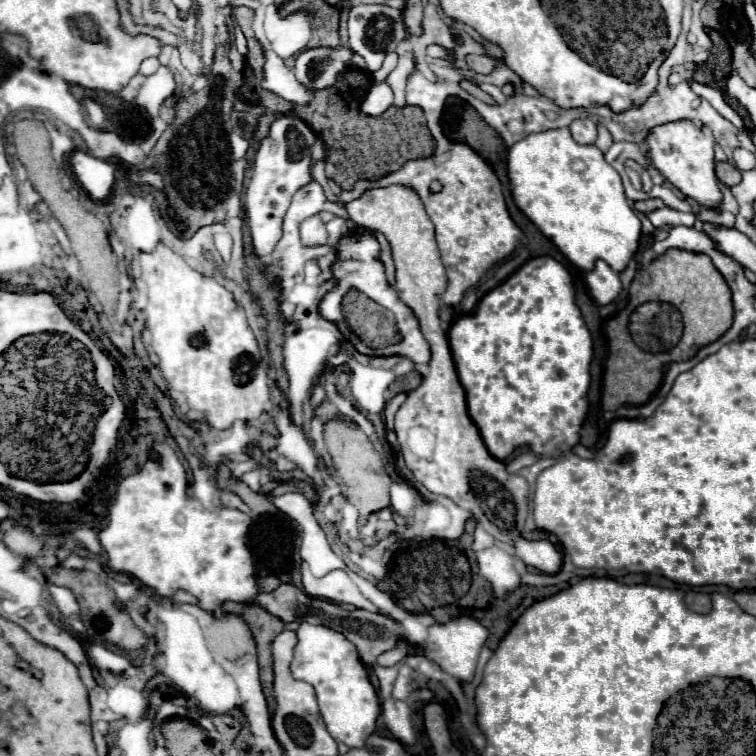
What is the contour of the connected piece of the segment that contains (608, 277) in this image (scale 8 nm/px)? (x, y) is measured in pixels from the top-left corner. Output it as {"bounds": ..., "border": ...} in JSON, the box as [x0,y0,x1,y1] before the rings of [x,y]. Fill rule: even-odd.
{"bounds":[586,260,622,306],"border":[[[602,260],[596,262],[596,268],[586,274],[586,286],[600,306],[614,302],[622,292],[620,276]]]}

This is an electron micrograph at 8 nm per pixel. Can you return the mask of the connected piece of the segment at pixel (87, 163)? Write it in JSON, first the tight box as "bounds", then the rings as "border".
{"bounds":[70,150,120,200],"border":[[[82,150],[74,152],[70,166],[72,166],[72,172],[74,172],[78,184],[94,200],[106,200],[110,196],[116,174],[120,170],[118,164],[114,164],[110,160],[98,160]]]}

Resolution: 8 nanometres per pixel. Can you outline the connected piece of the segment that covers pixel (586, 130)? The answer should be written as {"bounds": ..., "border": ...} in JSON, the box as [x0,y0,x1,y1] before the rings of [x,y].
{"bounds":[570,118,596,144],"border":[[[580,118],[570,124],[572,138],[578,144],[592,144],[596,140],[596,124],[590,118]]]}

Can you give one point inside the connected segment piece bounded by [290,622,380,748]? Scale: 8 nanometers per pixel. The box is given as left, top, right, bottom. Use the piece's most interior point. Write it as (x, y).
(324, 657)

